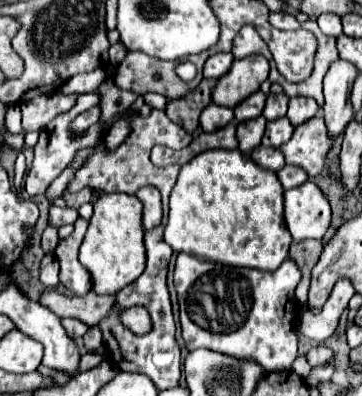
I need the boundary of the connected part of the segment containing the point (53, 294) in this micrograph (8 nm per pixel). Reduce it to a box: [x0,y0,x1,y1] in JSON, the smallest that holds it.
[38,291,114,327]

